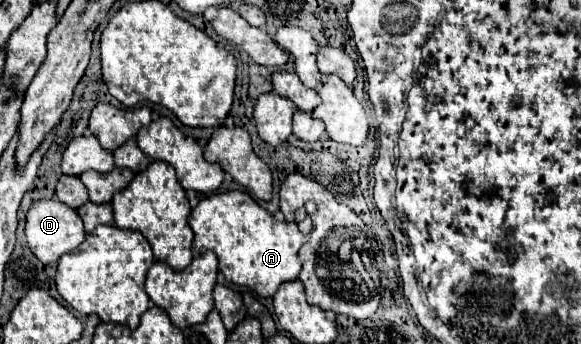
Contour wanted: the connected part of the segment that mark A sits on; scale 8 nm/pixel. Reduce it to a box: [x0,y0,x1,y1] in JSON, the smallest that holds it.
[190,192,306,296]

